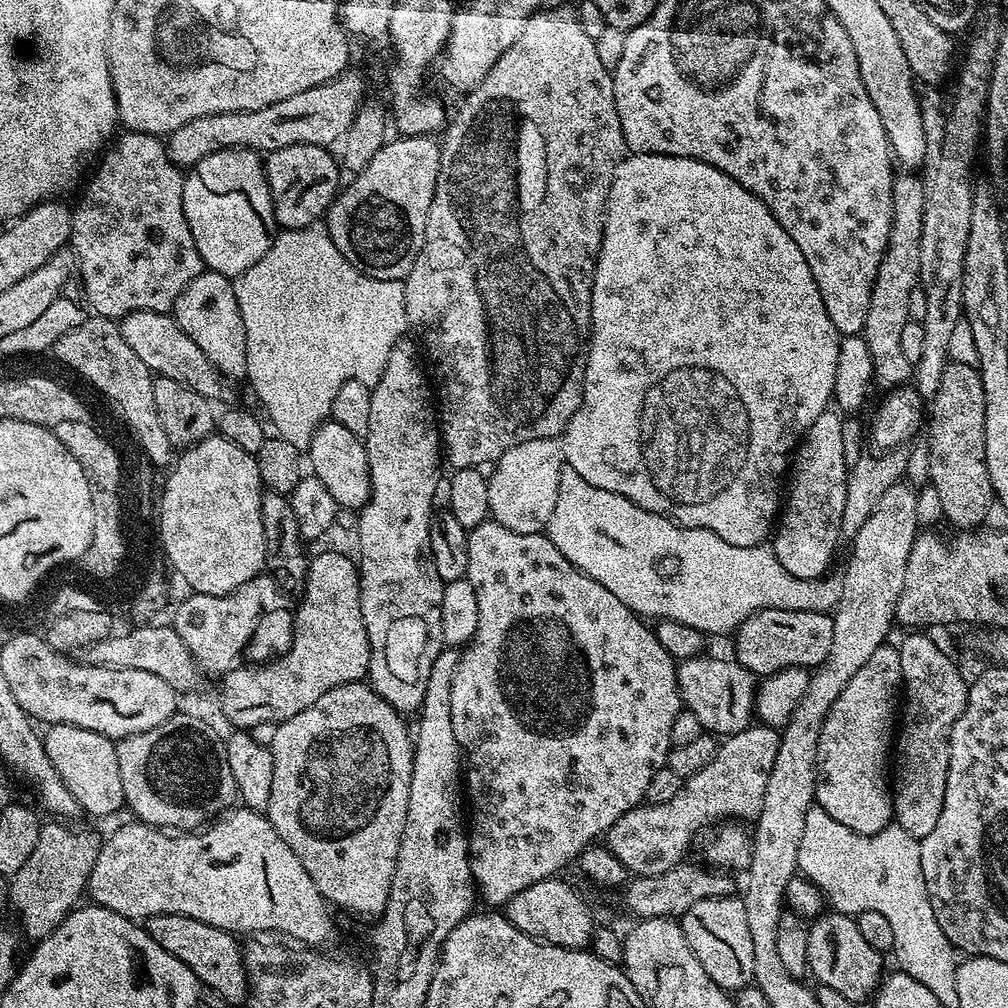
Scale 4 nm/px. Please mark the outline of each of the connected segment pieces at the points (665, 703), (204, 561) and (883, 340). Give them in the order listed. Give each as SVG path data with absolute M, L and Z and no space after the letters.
M491 518L481 522L478 527L471 529L467 533L469 566L466 578L470 582L470 586L474 586L474 594L478 594L478 630L474 634L472 643L467 645L460 652L460 661L458 662L458 670L454 670L454 678L450 686L450 719L454 726L454 738L458 738L458 746L462 753L463 763L466 765L466 800L470 805L470 839L468 841L468 861L470 862L470 870L472 871L472 883L476 885L476 891L481 901L485 900L488 906L504 906L507 905L510 898L514 898L514 894L518 894L522 890L526 890L526 886L534 886L534 882L542 882L543 880L553 879L568 863L575 861L585 848L589 847L593 842L603 837L610 830L610 826L614 826L614 822L618 822L618 818L622 818L622 814L626 814L632 808L639 808L645 803L644 795L646 794L646 786L650 786L650 778L654 778L654 774L658 774L660 768L665 767L668 763L668 749L672 747L672 727L674 726L674 718L678 718L678 714L682 711L680 702L680 691L678 690L678 678L676 670L677 661L673 660L670 654L666 654L666 650L662 650L662 646L658 642L655 631L651 627L648 628L643 619L637 616L635 612L631 612L623 602L618 598L614 598L614 594L610 594L610 590L606 590L606 586L602 586L598 582L594 582L594 578L590 578L585 572L579 572L573 564L568 561L562 554L562 550L558 550L558 546L554 546L554 542L543 531L532 534L515 533L499 524L498 521Z
M213 434L193 448L183 449L170 471L158 505L158 541L171 571L176 571L192 592L211 596L230 594L261 575L266 545L262 534L262 485L255 455L234 446L225 436Z
M900 174L892 181L892 225L890 238L884 251L878 274L870 294L870 310L862 333L866 346L870 346L872 379L880 390L899 388L913 379L914 365L902 354L902 330L910 314L910 290L920 283L919 258L922 247L922 214L926 184L916 174Z

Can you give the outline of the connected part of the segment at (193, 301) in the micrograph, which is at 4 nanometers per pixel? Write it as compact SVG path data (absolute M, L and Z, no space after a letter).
M203 271L194 282L182 290L176 300L174 315L178 326L198 342L202 354L214 362L220 375L229 381L244 380L248 374L246 366L246 326L238 310L238 298L234 294L234 283L229 277L217 272Z

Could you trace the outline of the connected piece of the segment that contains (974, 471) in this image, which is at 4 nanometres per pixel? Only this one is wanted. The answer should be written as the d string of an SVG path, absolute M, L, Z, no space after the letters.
M946 364L941 385L930 400L930 415L926 420L930 488L936 491L945 518L956 530L979 529L987 521L994 503L990 474L986 470L986 406L982 382L979 371L968 364Z

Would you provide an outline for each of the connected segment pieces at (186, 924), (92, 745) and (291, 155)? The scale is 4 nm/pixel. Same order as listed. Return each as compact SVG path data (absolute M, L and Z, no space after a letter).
M178 914L152 916L146 921L148 933L178 962L182 962L200 979L207 988L219 994L229 1006L243 1005L250 993L248 972L244 968L244 952L235 935L221 928L198 922L198 918L186 918Z
M54 724L43 733L42 739L46 754L50 754L50 762L54 762L56 773L85 813L88 811L92 816L112 816L119 808L125 807L116 744L107 736L82 726Z
M295 144L267 153L264 173L274 202L274 214L281 229L308 228L327 213L341 191L341 165L323 144Z

